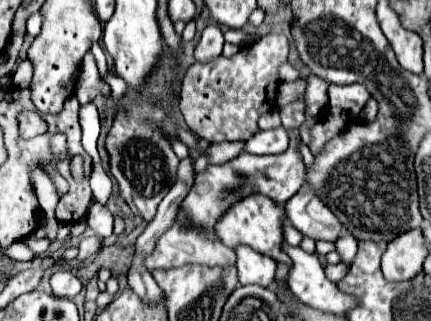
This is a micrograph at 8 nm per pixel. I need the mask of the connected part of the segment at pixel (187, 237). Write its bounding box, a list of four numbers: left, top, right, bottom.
[142,130,306,272]

